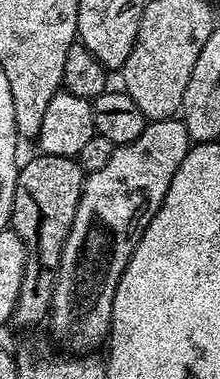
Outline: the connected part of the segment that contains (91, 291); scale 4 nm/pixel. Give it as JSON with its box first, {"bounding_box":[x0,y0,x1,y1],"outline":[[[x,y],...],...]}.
{"bounding_box":[50,119,189,353],"outline":[[[183,119],[153,120],[145,123],[142,134],[138,134],[138,138],[134,138],[132,144],[116,146],[106,166],[85,175],[82,194],[78,198],[78,210],[74,210],[70,234],[66,234],[66,242],[60,251],[60,266],[56,271],[50,309],[52,332],[69,348],[69,353],[91,353],[103,340],[109,339],[114,294],[118,290],[118,282],[146,226],[150,226],[154,214],[158,214],[166,198],[166,190],[170,190],[170,182],[178,166],[182,166],[182,158],[186,158],[189,147],[188,131]]]}

